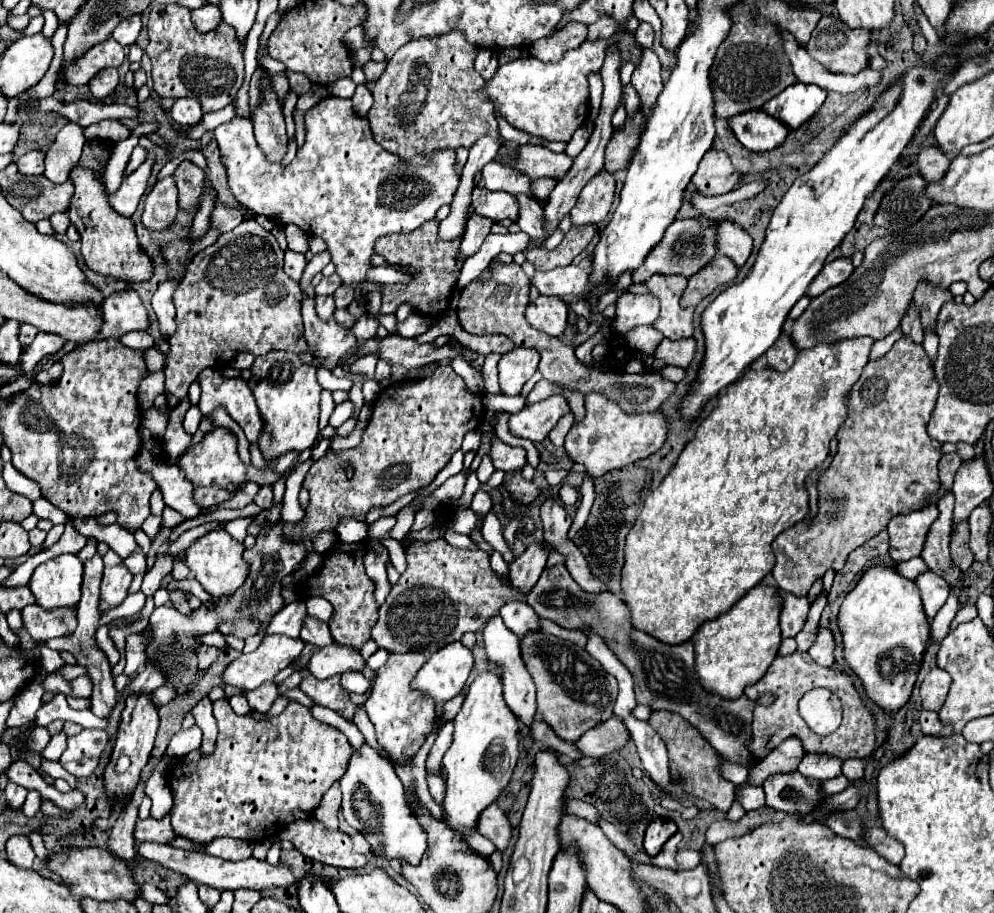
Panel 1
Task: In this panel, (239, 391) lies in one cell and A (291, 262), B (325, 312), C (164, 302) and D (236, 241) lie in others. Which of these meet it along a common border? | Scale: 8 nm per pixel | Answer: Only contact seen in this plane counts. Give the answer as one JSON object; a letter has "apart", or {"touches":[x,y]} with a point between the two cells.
{"A":"apart","B":"apart","C":"apart","D":{"touches":[206,368]}}

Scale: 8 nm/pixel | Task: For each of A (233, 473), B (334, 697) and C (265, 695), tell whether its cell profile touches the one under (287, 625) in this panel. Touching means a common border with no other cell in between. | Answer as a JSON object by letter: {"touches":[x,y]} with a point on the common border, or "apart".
{"A":"apart","B":"apart","C":"apart"}

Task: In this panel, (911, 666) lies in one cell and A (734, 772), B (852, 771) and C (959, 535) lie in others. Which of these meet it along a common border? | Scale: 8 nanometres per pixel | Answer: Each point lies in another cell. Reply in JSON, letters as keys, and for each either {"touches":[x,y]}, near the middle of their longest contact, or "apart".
{"A":"apart","B":"apart","C":"apart"}

